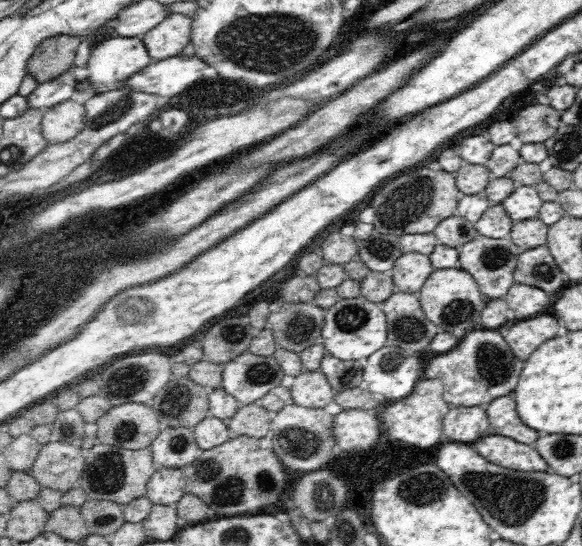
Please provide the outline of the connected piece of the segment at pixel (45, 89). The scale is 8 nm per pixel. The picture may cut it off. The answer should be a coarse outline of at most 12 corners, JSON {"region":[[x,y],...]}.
{"region":[[63,71],[38,83],[28,107],[47,109],[72,99],[79,80]]}

